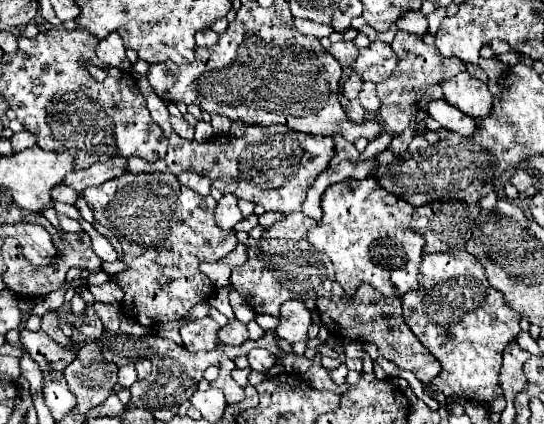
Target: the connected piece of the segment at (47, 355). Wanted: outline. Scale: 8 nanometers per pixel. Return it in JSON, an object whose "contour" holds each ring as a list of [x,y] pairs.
{"contour":[[[27,328],[21,332],[21,342],[43,372],[63,372],[77,358],[77,352],[81,348],[75,342],[71,342],[71,346],[65,348],[51,340],[47,332],[43,330],[31,332]]]}

